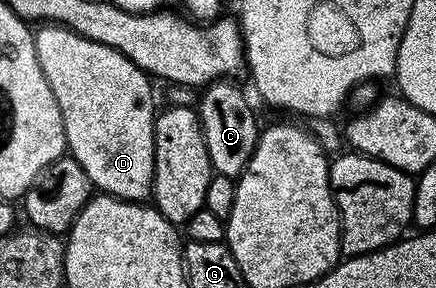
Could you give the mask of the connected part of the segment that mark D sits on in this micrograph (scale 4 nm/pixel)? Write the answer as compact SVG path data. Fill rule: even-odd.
M46 23L39 26L35 30L34 39L39 65L62 112L64 138L69 154L86 171L87 177L99 192L124 201L142 203L149 200L154 175L153 123L156 114L153 82L149 74L113 48L78 36L61 25Z

